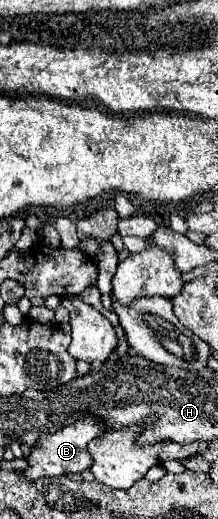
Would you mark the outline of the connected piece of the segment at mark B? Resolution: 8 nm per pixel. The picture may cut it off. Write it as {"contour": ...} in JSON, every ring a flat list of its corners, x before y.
{"contour":[[85,415,83,419,55,431,55,433,43,433,39,439,39,445,31,451,27,457,27,469,19,469,17,475,25,481,35,481,39,477,57,477,57,475,67,475,67,473,81,473,85,469,91,469,91,453,87,449,87,443,99,435,103,435,107,427,103,425,101,417,95,415]]}

